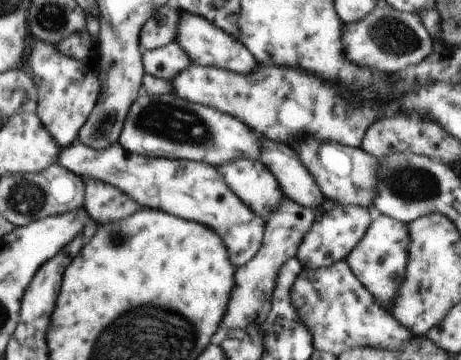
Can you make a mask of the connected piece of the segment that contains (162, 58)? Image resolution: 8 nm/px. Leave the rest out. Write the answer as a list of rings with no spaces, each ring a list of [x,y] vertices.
[[[176,41],[156,50],[143,50],[141,60],[144,73],[169,81],[192,64],[185,50]]]

